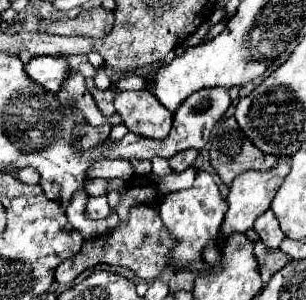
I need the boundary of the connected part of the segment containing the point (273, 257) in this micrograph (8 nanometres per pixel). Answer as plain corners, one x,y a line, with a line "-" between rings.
256,240
254,254
256,254
258,266
260,266
260,274
262,274
264,284
270,280
270,276
274,272
278,272
282,266
286,266
286,262
290,262
290,256
286,256
280,248
278,250
266,250
262,240

